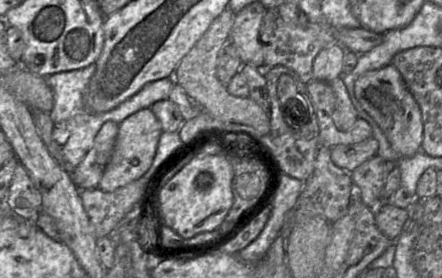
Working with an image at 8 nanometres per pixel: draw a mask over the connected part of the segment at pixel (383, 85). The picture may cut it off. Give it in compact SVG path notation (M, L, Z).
M389 64L361 75L355 82L354 93L362 108L375 120L392 148L401 157L410 157L421 151L423 140L421 110L394 65Z

